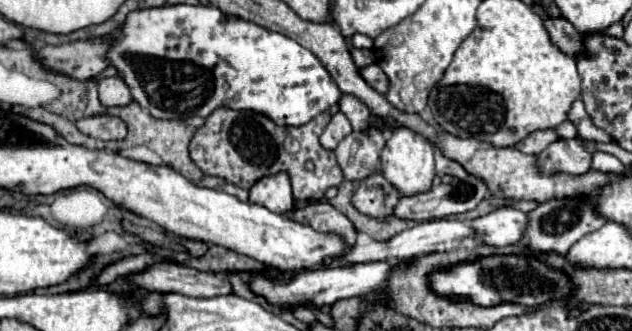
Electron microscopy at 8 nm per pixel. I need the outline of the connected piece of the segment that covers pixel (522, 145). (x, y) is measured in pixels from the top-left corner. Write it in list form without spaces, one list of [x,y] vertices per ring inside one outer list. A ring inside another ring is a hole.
[[[541,130],[541,132],[533,132],[527,138],[523,138],[515,148],[525,152],[525,154],[539,154],[543,152],[553,140],[557,140],[559,136],[553,130]]]

